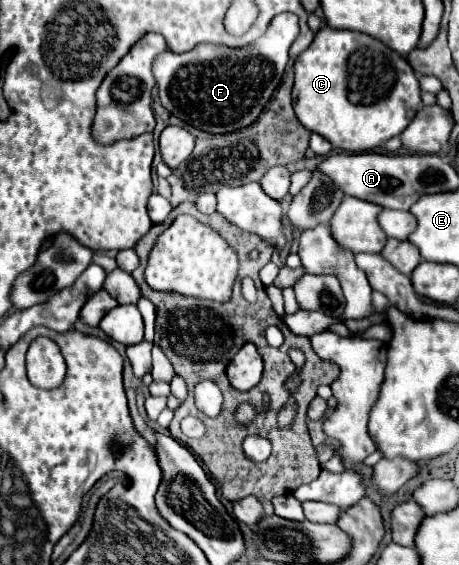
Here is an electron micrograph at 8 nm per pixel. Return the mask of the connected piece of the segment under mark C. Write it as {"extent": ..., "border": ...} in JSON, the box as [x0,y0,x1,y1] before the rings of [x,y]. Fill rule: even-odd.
{"extent":[293,24,421,152],"border":[[[323,24],[311,46],[295,60],[293,104],[307,130],[321,134],[335,148],[367,152],[407,128],[421,108],[421,88],[409,62],[381,40]]]}

